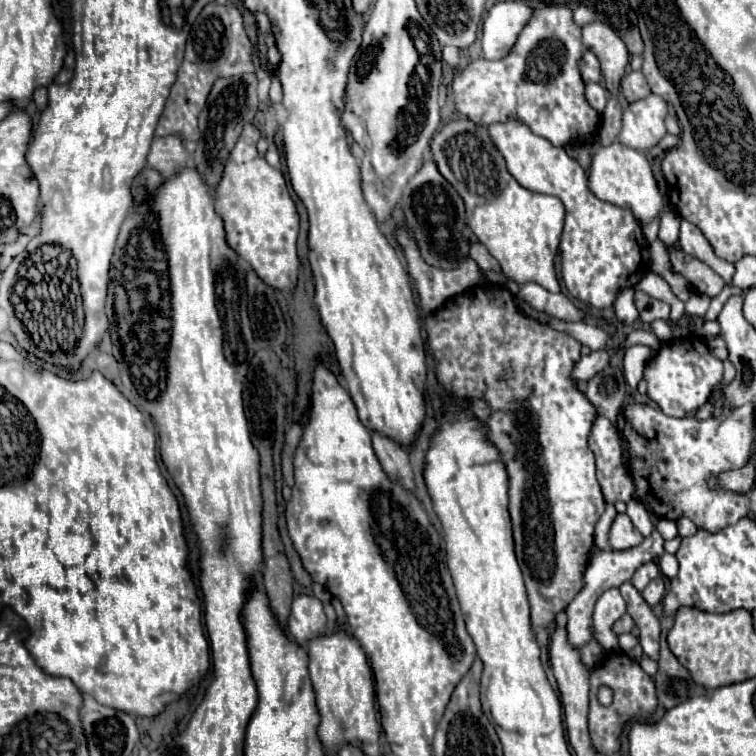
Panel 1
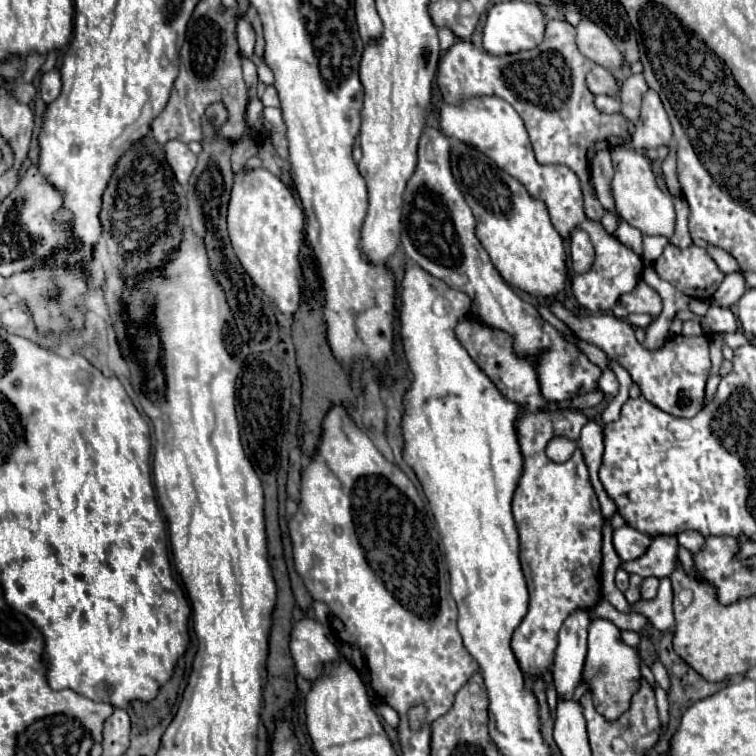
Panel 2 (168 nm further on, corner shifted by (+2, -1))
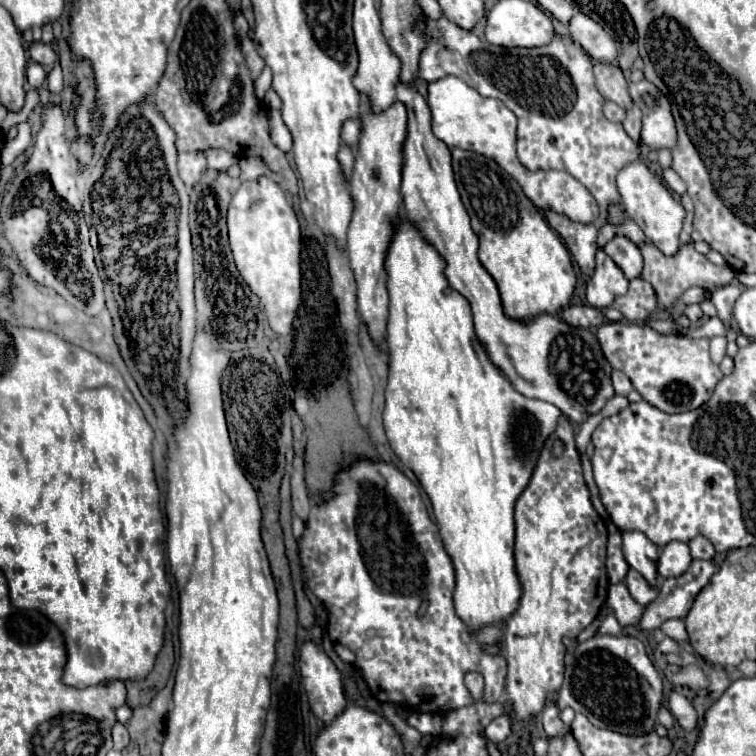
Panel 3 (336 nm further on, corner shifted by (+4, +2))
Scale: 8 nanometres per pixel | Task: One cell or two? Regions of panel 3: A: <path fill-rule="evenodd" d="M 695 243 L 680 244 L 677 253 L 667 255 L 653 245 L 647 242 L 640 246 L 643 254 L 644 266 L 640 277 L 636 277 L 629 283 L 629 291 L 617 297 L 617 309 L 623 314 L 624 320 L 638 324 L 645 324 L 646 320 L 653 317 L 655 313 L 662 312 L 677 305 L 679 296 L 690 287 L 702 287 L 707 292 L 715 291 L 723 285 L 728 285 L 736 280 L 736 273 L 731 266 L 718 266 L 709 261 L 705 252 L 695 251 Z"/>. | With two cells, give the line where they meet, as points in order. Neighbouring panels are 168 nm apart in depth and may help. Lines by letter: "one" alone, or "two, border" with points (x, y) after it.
A: two, border (640, 278), (646, 280), (656, 292), (657, 311)

